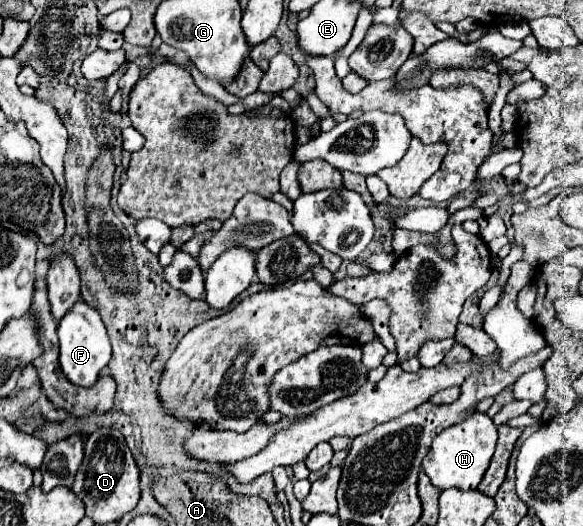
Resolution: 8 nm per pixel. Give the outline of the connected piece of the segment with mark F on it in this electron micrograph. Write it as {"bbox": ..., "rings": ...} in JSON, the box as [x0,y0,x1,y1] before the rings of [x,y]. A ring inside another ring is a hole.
{"bbox":[57,300,111,388],"rings":[[[79,300],[71,308],[71,312],[67,312],[63,320],[59,322],[57,336],[59,336],[59,366],[63,374],[75,386],[91,388],[111,358],[111,342],[107,338],[101,316],[91,306],[87,306],[83,300]]]}

